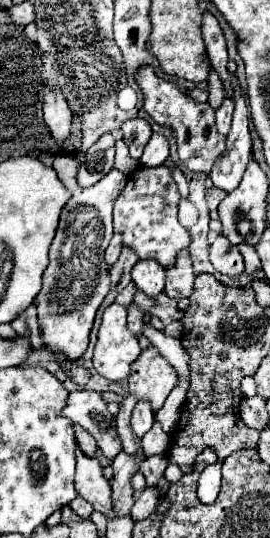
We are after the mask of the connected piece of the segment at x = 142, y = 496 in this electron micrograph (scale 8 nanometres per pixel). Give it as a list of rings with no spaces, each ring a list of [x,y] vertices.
[[[145,487],[145,489],[136,491],[134,497],[137,497],[137,499],[131,509],[131,517],[133,520],[143,521],[147,519],[147,517],[151,515],[151,511],[155,511],[155,503],[157,503],[159,495],[161,495],[161,493],[159,493],[157,487],[155,487],[155,489]]]

